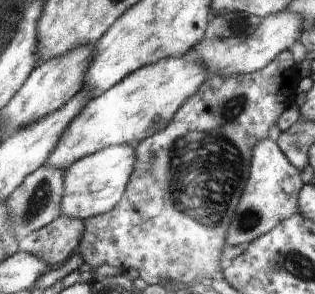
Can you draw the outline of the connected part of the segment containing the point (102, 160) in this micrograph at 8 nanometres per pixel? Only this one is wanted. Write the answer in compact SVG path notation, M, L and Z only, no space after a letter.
M113 145L90 157L84 157L82 161L67 169L62 216L88 221L92 217L98 217L116 209L126 195L137 161L136 146Z

